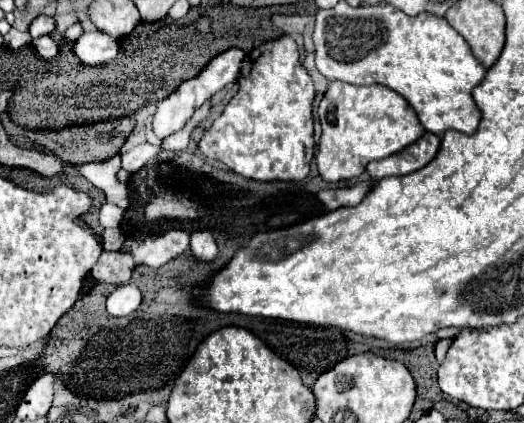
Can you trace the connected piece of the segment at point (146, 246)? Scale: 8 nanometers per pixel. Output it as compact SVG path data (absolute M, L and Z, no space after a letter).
M168 231L144 240L129 239L120 253L132 255L136 265L148 265L152 269L160 269L168 261L176 259L190 247L190 234L186 231Z

